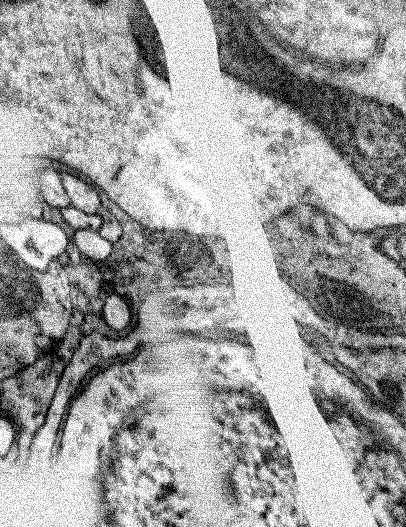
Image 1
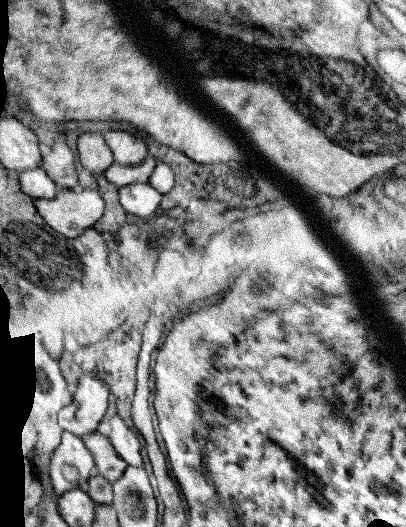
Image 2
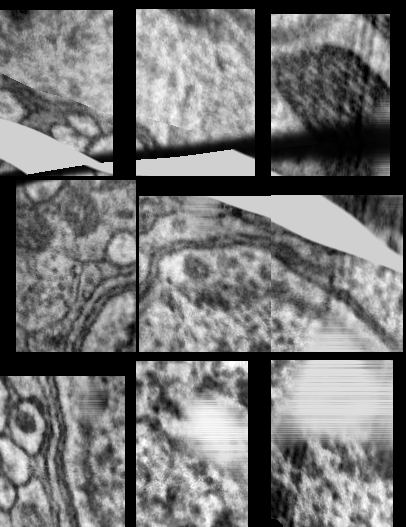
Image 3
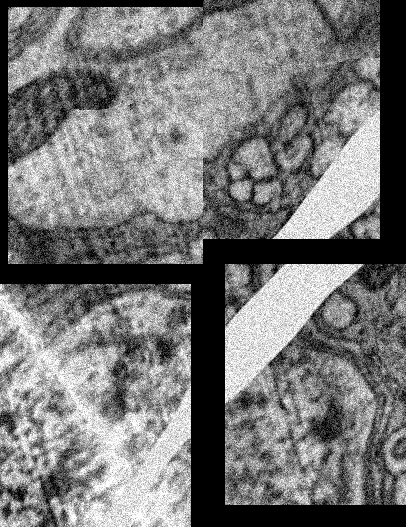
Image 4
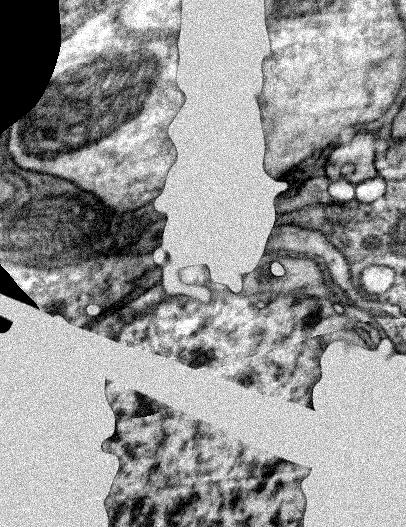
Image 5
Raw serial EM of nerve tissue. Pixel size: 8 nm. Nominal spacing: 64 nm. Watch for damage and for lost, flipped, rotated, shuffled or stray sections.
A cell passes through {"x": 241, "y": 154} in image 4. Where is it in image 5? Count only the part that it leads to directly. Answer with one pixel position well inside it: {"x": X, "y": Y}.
{"x": 354, "y": 162}

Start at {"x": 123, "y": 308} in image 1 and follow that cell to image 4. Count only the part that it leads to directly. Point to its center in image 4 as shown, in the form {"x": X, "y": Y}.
{"x": 336, "y": 312}

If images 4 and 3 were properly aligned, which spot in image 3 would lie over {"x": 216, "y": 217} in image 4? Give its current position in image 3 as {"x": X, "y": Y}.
{"x": 154, "y": 202}

